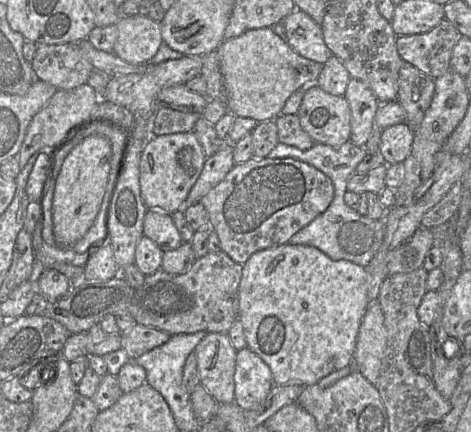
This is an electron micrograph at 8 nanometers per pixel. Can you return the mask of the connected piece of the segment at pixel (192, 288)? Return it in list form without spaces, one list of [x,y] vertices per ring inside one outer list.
[[[208,252],[196,259],[190,270],[185,274],[173,275],[161,268],[151,275],[147,275],[142,286],[131,287],[120,274],[107,281],[89,281],[82,279],[72,283],[69,292],[57,301],[50,303],[44,315],[50,317],[63,326],[71,334],[88,332],[107,314],[118,315],[128,312],[137,324],[154,327],[169,333],[193,334],[199,331],[207,333],[227,333],[233,323],[239,318],[238,288],[242,276],[243,265],[232,260],[225,252]]]

